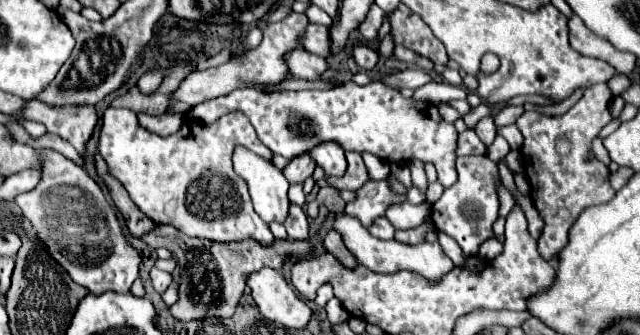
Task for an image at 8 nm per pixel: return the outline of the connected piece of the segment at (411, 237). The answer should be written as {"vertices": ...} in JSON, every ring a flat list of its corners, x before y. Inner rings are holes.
{"vertices":[[423,221,419,227,413,227,413,229,405,229,405,231,397,231,395,233,395,239,403,241,403,243,423,243,425,241,425,235,433,229,433,225,429,221]]}

